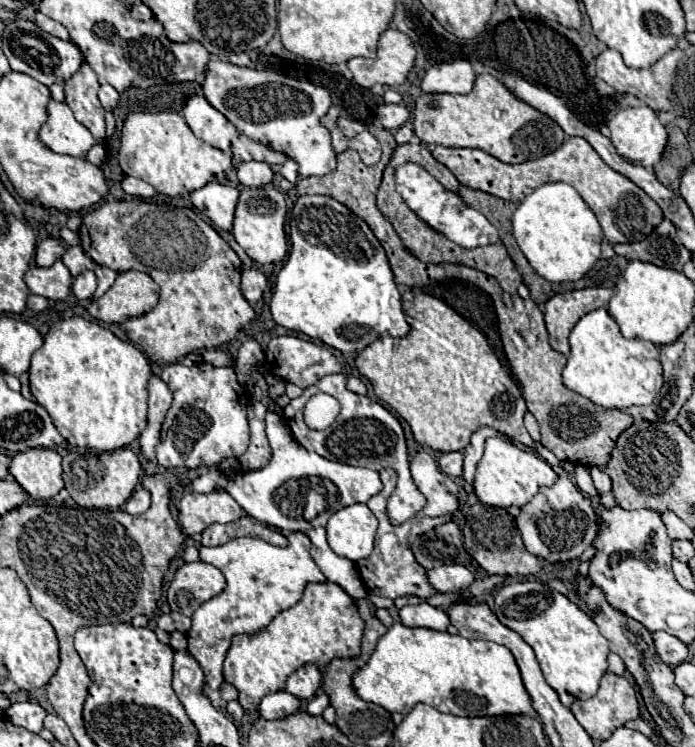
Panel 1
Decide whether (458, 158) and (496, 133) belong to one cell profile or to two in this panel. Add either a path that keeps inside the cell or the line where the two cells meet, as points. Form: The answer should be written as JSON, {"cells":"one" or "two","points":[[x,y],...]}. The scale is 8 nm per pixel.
{"cells":"two","points":[[436,146],[480,149],[492,155],[495,159],[511,165],[540,159],[547,155]]}

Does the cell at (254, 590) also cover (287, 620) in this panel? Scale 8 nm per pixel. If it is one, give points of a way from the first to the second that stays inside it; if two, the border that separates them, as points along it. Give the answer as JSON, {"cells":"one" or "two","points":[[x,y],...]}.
{"cells":"two","points":[[258,631],[269,625],[281,611],[286,611],[293,607],[293,605],[296,605],[301,600],[301,597],[303,597]]}

